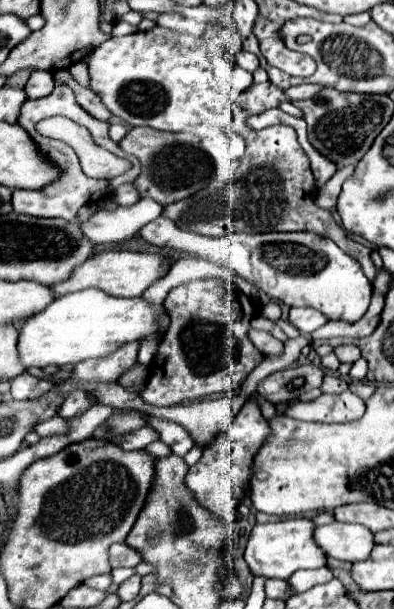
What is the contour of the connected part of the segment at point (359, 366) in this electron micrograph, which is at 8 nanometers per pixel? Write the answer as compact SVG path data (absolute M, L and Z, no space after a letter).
M360 357L358 361L354 361L352 363L352 367L350 367L350 371L348 371L348 375L352 377L352 379L358 379L358 381L362 381L364 377L366 377L366 369L368 369L368 363Z

